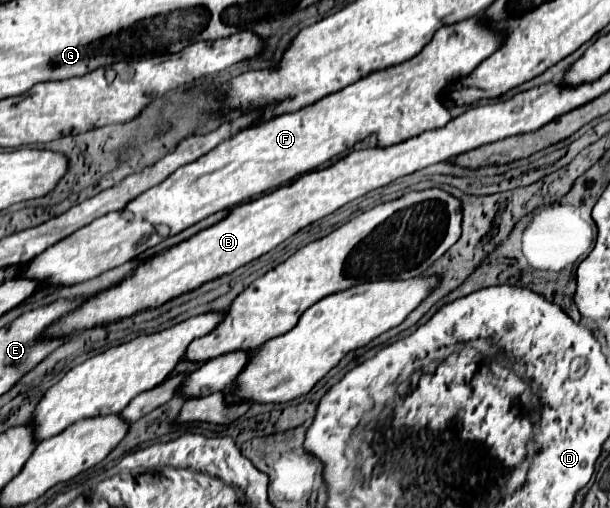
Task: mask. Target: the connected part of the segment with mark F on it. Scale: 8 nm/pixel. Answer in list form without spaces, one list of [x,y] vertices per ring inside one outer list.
[[[479,18],[443,26],[415,58],[375,70],[297,112],[237,132],[205,156],[177,168],[165,182],[143,192],[123,210],[109,212],[53,244],[25,264],[19,276],[37,280],[41,288],[77,286],[115,266],[135,260],[141,252],[219,210],[229,210],[253,196],[279,188],[295,176],[313,172],[369,134],[377,134],[377,146],[387,148],[427,130],[443,128],[453,116],[439,100],[441,90],[473,72],[501,46],[501,42],[503,36],[491,32]]]

